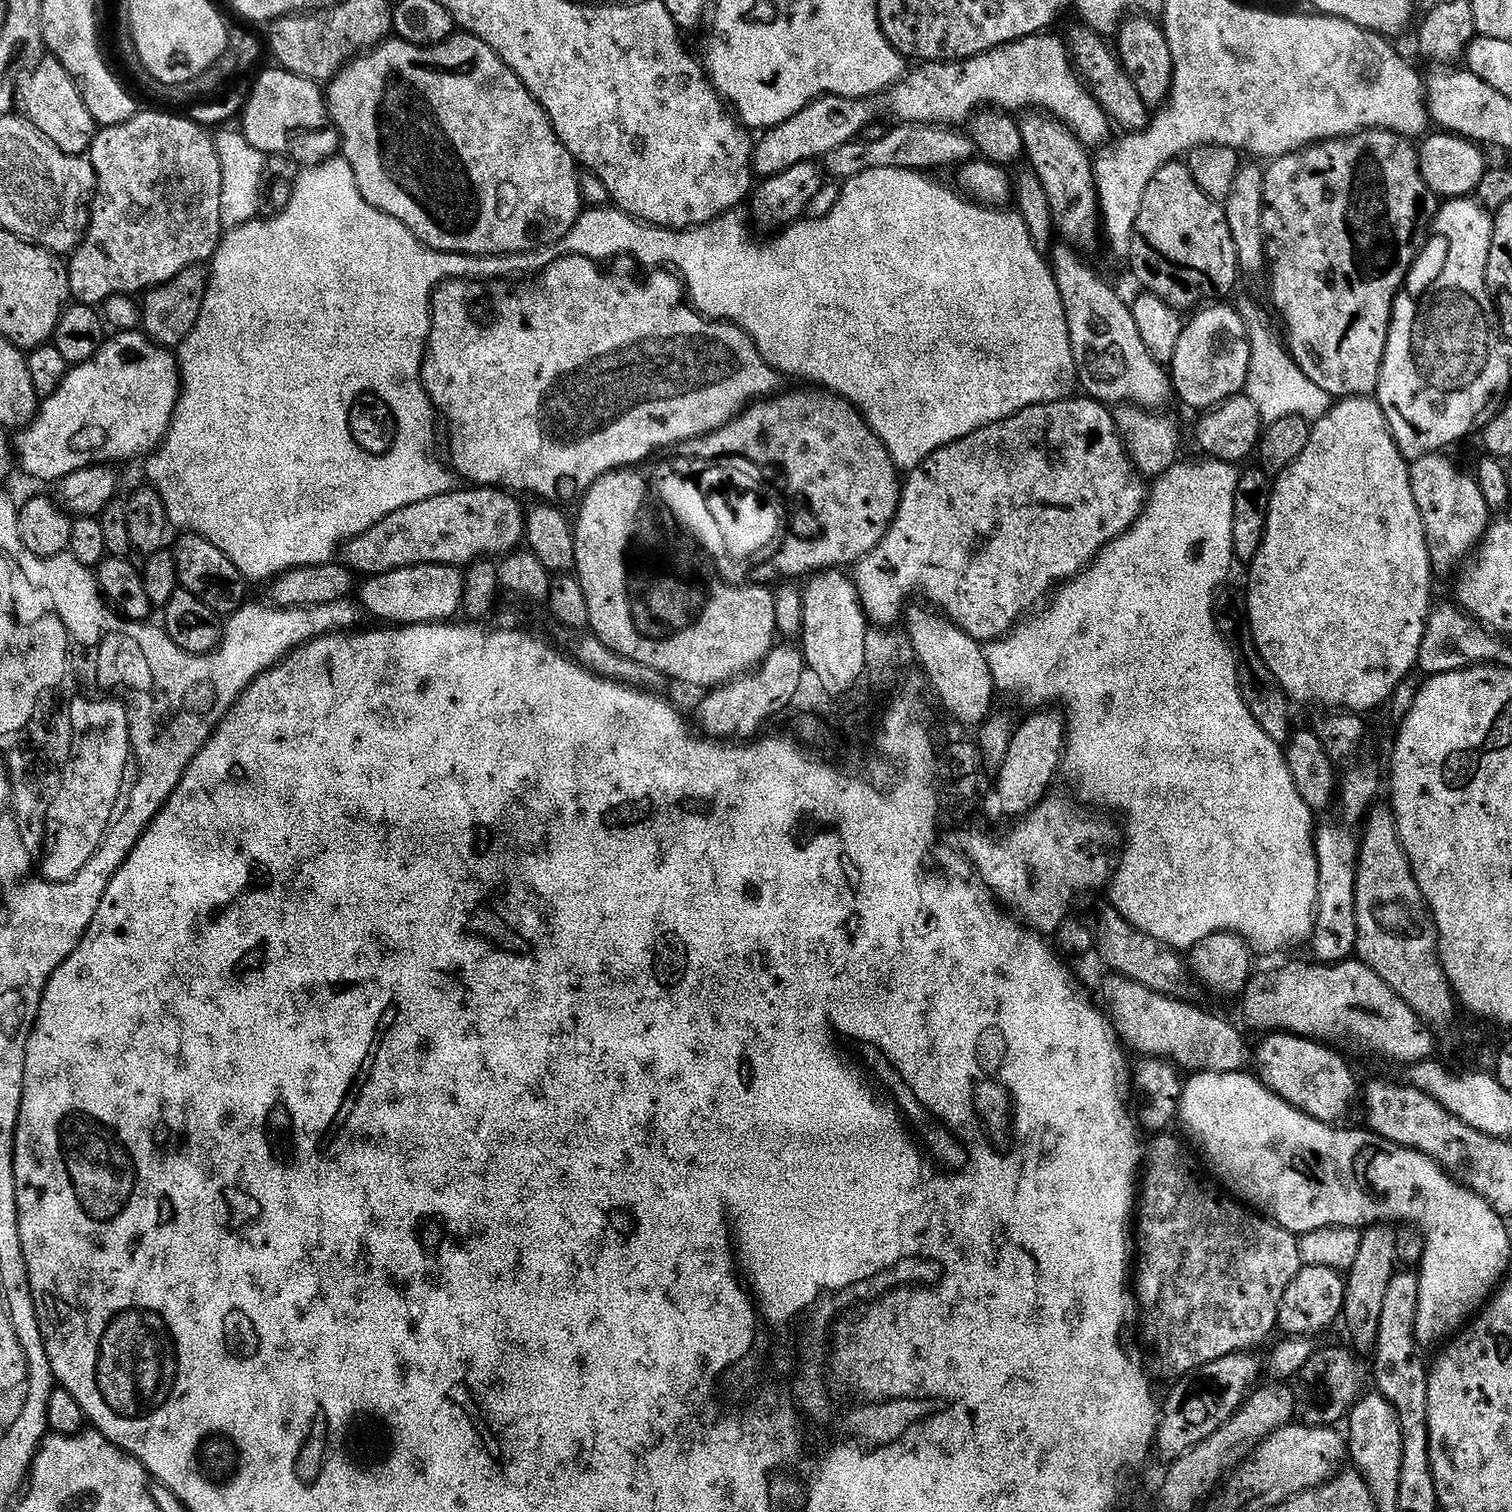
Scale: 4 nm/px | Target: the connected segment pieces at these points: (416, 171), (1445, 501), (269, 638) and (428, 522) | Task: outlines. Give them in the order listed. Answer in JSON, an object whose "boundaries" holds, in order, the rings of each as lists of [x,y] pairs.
{"boundaries":[[[[453,34],[446,40],[432,42],[427,46],[411,40],[388,38],[355,57],[336,73],[334,79],[327,85],[326,99],[333,119],[340,129],[343,159],[352,163],[352,169],[361,188],[384,211],[393,214],[401,211],[399,209],[401,188],[410,199],[417,200],[428,211],[429,218],[438,227],[445,228],[450,235],[457,236],[464,243],[465,253],[522,254],[537,246],[544,246],[540,244],[548,244],[551,240],[563,241],[573,226],[580,221],[582,209],[585,207],[584,196],[580,193],[580,172],[576,169],[577,157],[556,131],[552,117],[549,116],[548,109],[540,103],[537,93],[524,83],[524,79],[504,61],[504,57],[496,49],[491,48],[482,37],[475,34],[460,35]]],[[[1428,450],[1420,455],[1424,456],[1411,465],[1412,485],[1414,496],[1420,501],[1431,543],[1448,556],[1467,557],[1487,534],[1494,519],[1493,509],[1471,471],[1463,472],[1450,457],[1444,456],[1448,454],[1440,450]]],[[[343,598],[325,604],[305,604],[303,607],[273,606],[269,603],[270,605],[248,604],[245,608],[238,609],[232,620],[230,616],[226,624],[223,639],[226,646],[215,649],[216,662],[202,662],[202,668],[206,664],[208,672],[212,668],[216,670],[212,686],[220,690],[220,706],[235,704],[256,677],[280,663],[294,649],[303,648],[309,640],[329,635],[337,630],[351,629],[355,625],[352,623],[356,620],[356,608],[352,602],[351,599]]],[[[470,486],[472,488],[464,488],[459,490],[453,490],[451,492],[443,492],[441,496],[435,496],[434,498],[426,498],[422,502],[417,504],[408,504],[402,510],[398,510],[394,514],[390,514],[386,518],[382,518],[382,522],[378,522],[374,526],[370,526],[370,530],[366,530],[362,535],[354,537],[349,540],[347,544],[342,548],[342,560],[343,563],[349,567],[358,570],[360,566],[367,565],[372,568],[370,570],[387,570],[389,568],[405,568],[406,566],[414,566],[415,564],[454,564],[457,566],[467,565],[469,562],[479,561],[487,552],[504,552],[503,554],[511,553],[526,536],[526,512],[520,509],[520,504],[515,500],[511,491],[505,490],[500,486]]]]}

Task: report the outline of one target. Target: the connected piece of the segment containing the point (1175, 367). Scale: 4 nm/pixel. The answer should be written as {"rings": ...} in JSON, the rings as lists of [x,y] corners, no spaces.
{"rings":[[[1216,304],[1213,308],[1204,308],[1191,321],[1185,323],[1172,353],[1170,372],[1178,385],[1178,392],[1192,404],[1197,404],[1203,410],[1211,410],[1217,404],[1228,400],[1231,396],[1239,396],[1247,389],[1248,371],[1251,364],[1251,338],[1248,332],[1248,322],[1244,320],[1243,311],[1239,307],[1231,308],[1228,304]]]}

